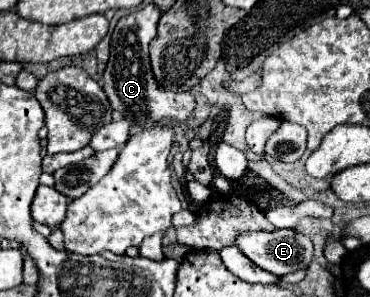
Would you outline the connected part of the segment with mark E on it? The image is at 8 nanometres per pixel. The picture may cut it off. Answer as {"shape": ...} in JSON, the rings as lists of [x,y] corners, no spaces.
{"shape":[[[273,230],[273,232],[245,232],[245,234],[237,234],[235,238],[235,246],[259,268],[271,272],[271,274],[279,274],[285,276],[289,272],[295,272],[299,268],[307,268],[313,256],[313,246],[311,240],[303,234],[299,234],[297,230]]]}

